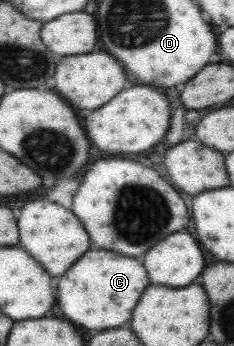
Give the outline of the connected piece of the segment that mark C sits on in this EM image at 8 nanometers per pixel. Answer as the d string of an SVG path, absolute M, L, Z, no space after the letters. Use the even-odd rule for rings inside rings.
M88 250L60 276L56 286L56 304L72 324L90 330L106 330L130 320L132 308L146 286L148 278L138 260L110 250Z

